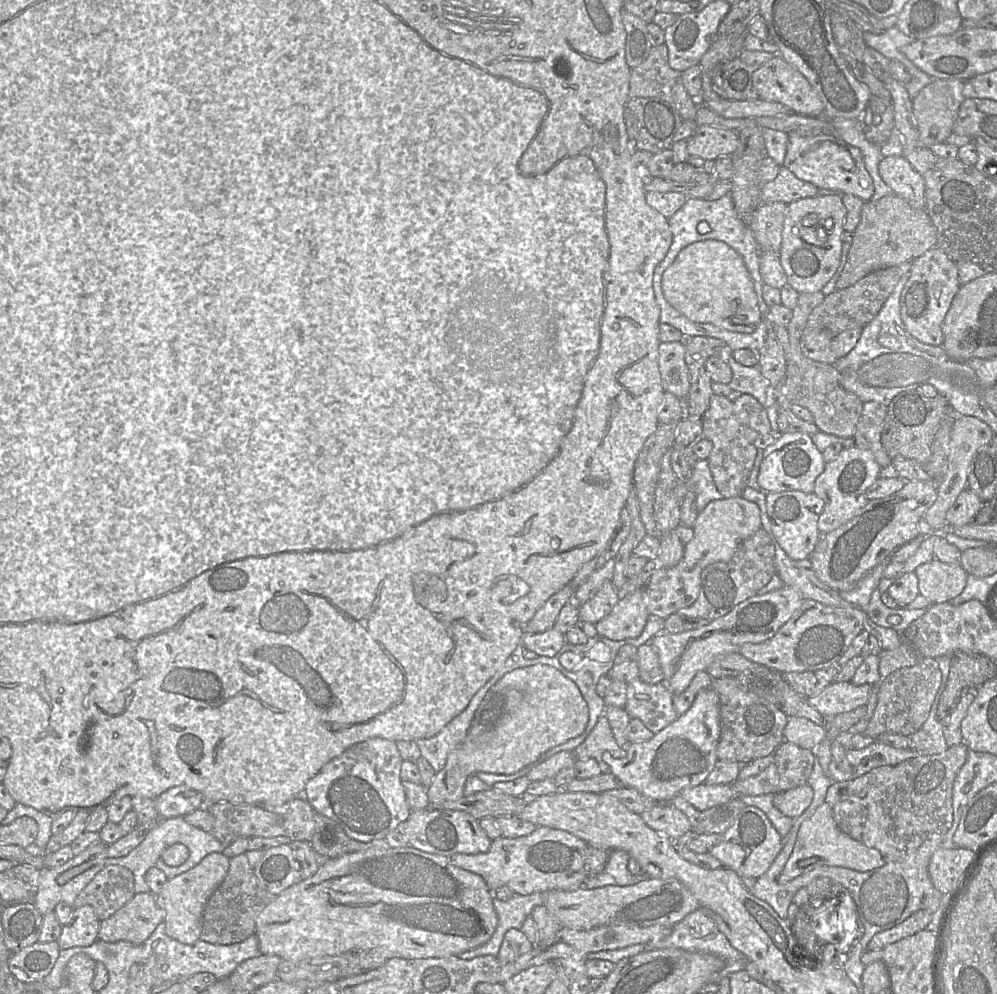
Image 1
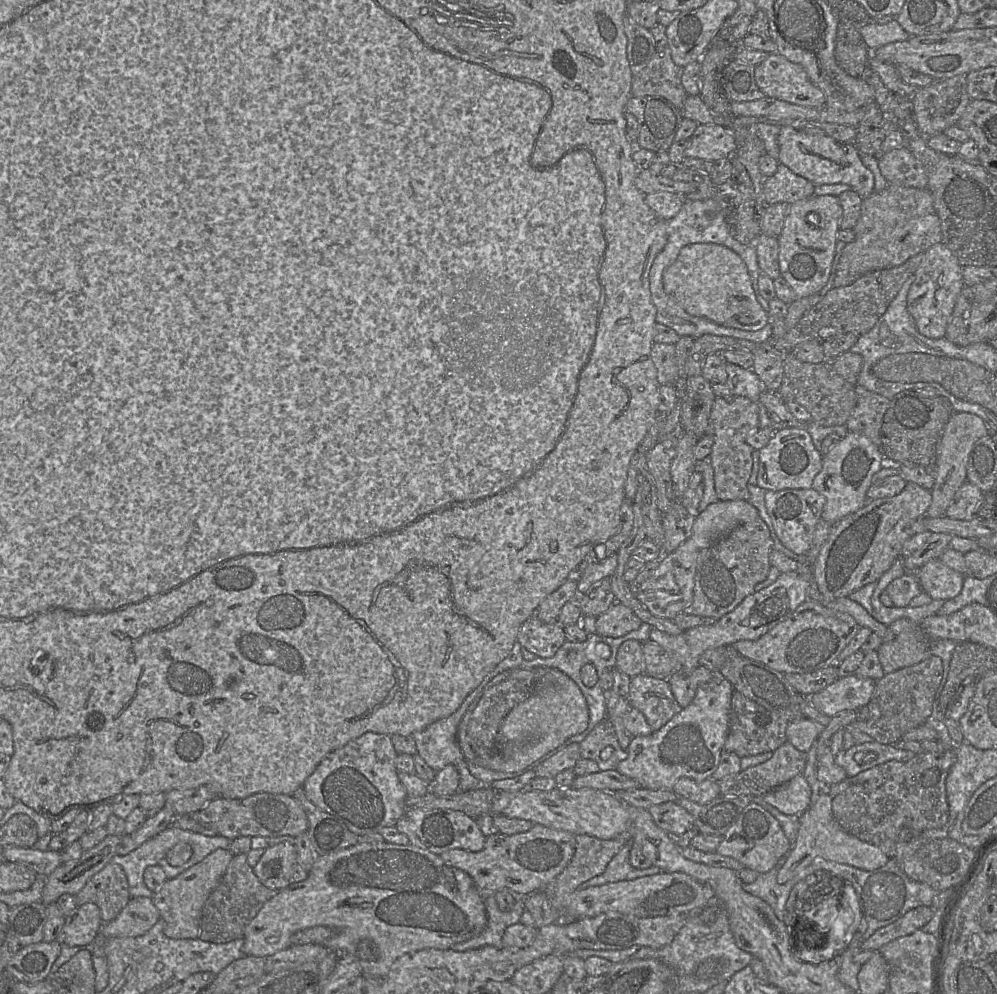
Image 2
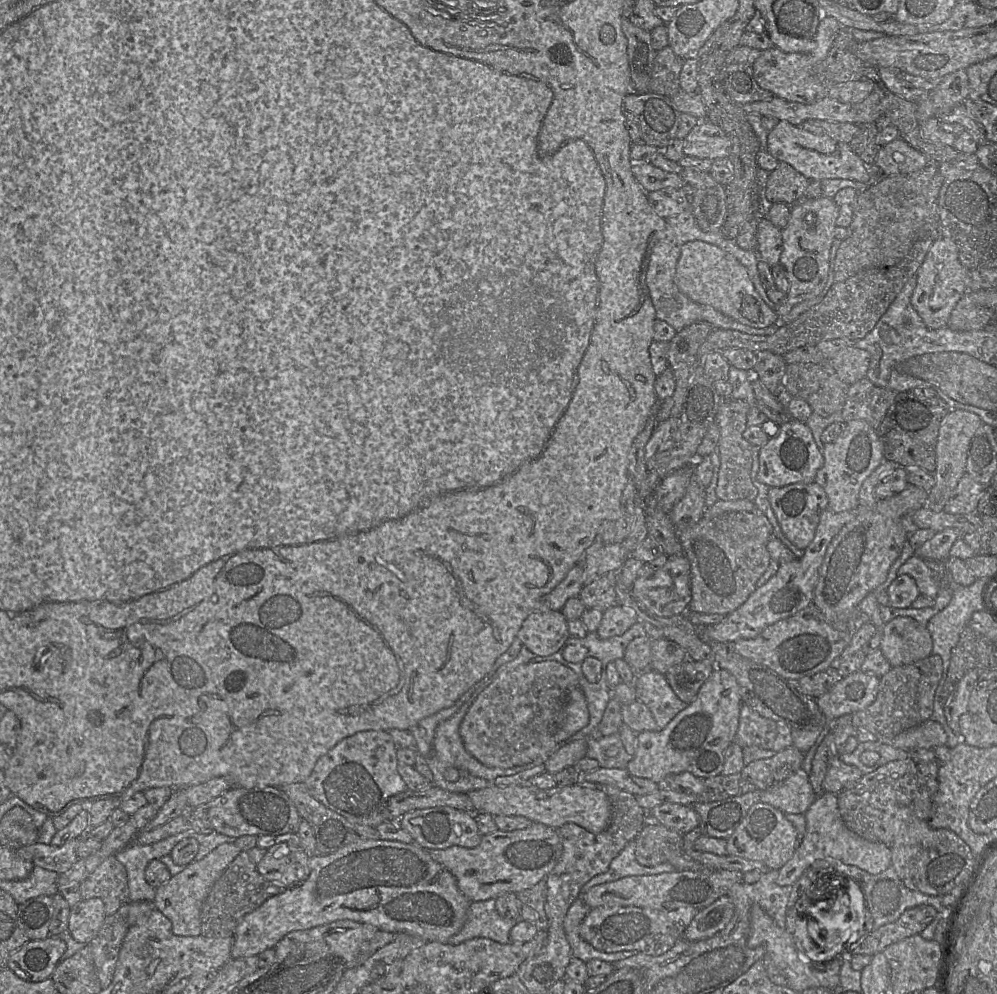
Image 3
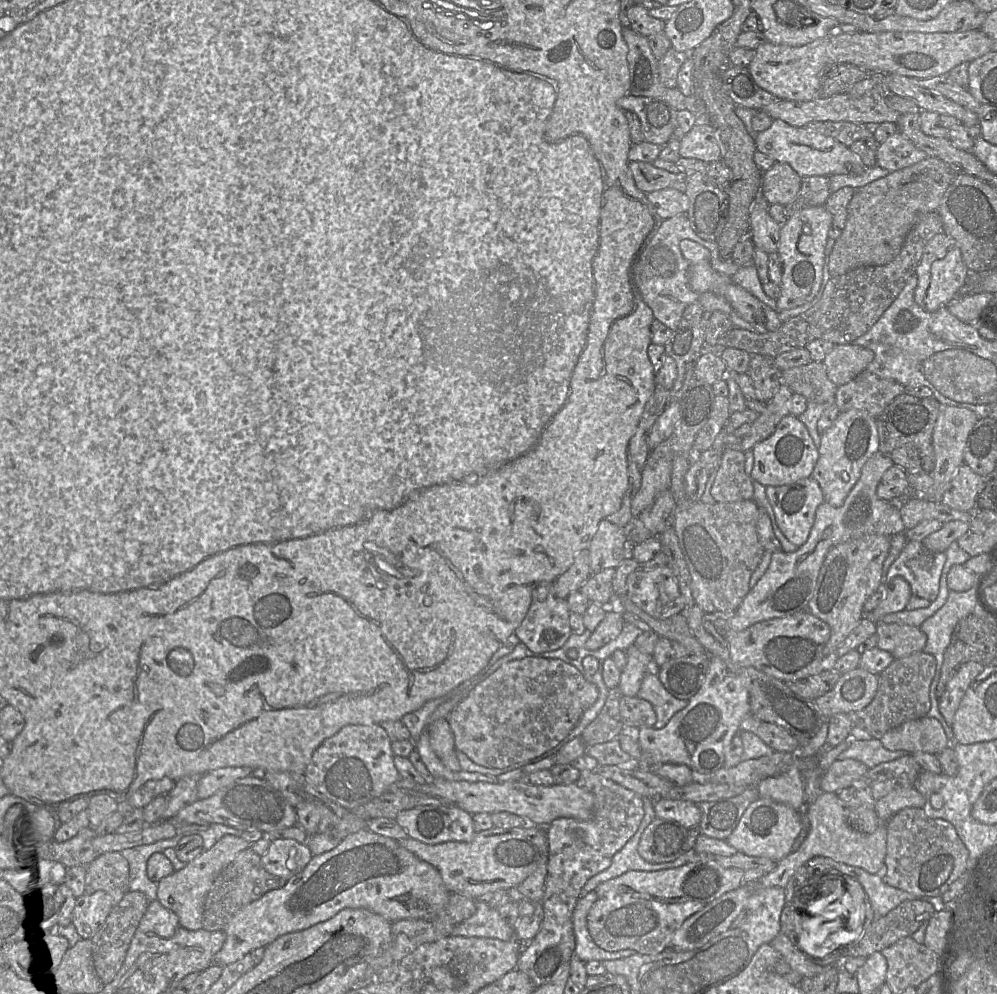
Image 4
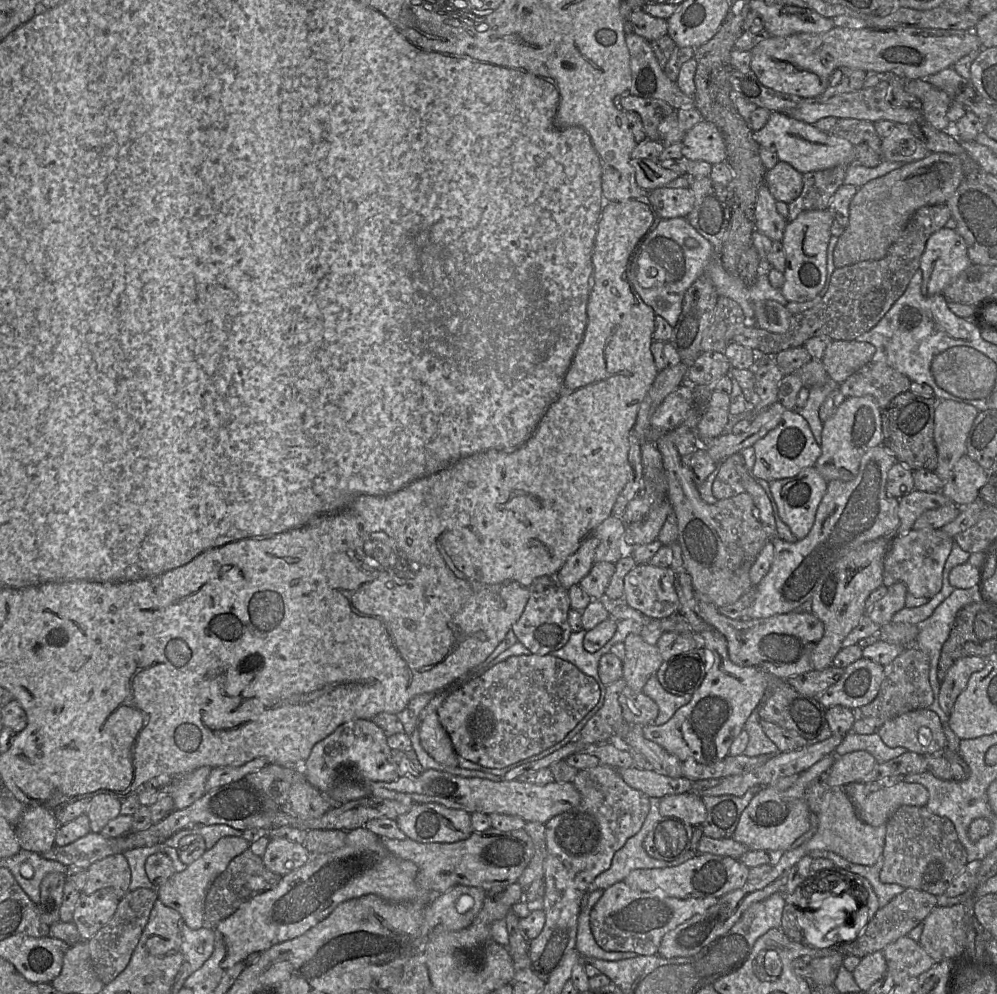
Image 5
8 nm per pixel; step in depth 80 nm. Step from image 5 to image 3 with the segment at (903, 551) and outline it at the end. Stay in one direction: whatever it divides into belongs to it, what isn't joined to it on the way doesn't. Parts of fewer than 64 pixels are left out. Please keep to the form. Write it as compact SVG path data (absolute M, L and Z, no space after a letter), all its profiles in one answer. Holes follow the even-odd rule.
M914 554L898 569L897 573L898 575L903 574L912 577L917 585L919 593L934 600L939 591L938 574L941 579L943 573L946 573L945 561L925 560L920 556Z

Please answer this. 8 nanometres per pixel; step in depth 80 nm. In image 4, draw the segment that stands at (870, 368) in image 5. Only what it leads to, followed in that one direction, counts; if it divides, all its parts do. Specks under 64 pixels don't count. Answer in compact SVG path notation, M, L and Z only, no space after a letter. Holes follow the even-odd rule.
M865 370L850 382L838 386L835 404L840 412L860 409L877 418L896 396L906 392L907 388L902 384Z

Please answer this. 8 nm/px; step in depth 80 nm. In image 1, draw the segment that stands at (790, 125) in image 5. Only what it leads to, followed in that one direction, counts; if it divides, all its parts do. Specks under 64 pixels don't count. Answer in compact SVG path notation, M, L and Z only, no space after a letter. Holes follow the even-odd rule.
M788 133L786 155L782 164L797 178L810 182L818 189L833 190L838 194L852 194L864 202L874 193L872 177L865 168L861 151L832 134L799 136Z

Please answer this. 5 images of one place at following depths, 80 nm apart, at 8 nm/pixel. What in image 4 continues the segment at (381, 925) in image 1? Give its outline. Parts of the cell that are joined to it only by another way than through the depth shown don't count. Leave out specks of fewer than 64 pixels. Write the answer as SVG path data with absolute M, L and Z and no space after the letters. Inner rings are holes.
M362 829L328 852L312 856L307 866L278 889L239 910L229 921L226 940L214 963L226 966L278 937L324 922L345 908L363 908L391 923L403 919L433 920L446 908L451 892L439 871L389 837Z

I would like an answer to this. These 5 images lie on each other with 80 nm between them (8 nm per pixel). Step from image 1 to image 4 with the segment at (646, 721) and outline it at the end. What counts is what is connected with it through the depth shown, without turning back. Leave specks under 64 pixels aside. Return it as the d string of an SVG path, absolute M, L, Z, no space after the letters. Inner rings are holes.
M649 670L642 680L637 696L650 702L656 713L654 728L665 727L672 716L684 709L689 700L680 700L671 695L661 683L655 670Z

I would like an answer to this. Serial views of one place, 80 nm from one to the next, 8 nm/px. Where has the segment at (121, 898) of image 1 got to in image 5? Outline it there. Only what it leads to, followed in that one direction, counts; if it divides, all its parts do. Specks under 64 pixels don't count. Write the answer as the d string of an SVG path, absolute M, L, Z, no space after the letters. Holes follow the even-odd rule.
M123 853L98 860L87 869L87 880L81 894L91 895L97 890L111 888L119 899L130 890L131 870Z

